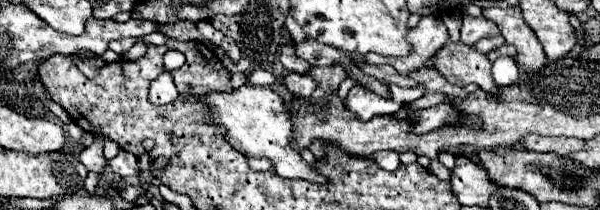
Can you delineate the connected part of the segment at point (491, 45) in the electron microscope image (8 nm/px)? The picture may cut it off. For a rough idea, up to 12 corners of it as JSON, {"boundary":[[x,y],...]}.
{"boundary":[[501,36],[483,38],[475,48],[483,54],[505,44]]}

